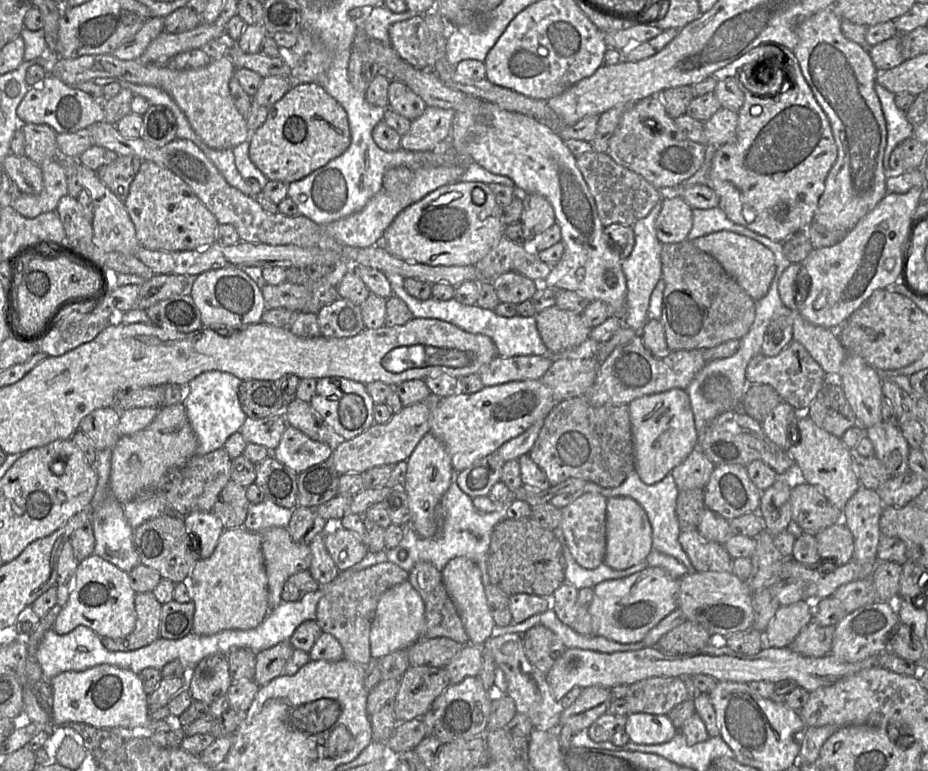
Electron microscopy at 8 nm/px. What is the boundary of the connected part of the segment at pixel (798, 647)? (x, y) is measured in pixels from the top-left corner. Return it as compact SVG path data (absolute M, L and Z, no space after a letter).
M813 621L805 625L788 648L808 657L821 657L830 653L835 626L821 626Z

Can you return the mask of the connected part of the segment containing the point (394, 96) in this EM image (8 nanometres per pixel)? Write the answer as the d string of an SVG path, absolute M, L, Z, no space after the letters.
M391 80L388 89L388 107L399 115L413 121L423 114L427 106L404 83Z

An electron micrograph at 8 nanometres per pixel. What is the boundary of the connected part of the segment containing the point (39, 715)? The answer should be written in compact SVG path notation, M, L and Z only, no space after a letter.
M102 664L89 668L82 672L66 671L62 672L50 680L53 688L52 714L47 712L38 704L35 695L28 687L23 687L23 711L29 716L33 723L45 726L52 723L55 726L63 726L69 723L88 724L97 729L108 729L110 731L121 732L125 739L130 733L143 734L150 737L153 731L148 718L147 694L143 689L142 682L138 674L132 671L118 668L116 666Z

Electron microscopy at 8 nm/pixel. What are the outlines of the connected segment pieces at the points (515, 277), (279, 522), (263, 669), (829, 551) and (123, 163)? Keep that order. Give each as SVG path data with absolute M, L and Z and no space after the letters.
M508 271L490 281L500 302L520 304L530 300L541 285L522 274Z
M265 499L261 503L251 504L244 522L244 528L252 532L265 531L271 527L287 527L293 510L278 506Z
M280 642L271 648L257 653L254 682L259 687L262 687L281 676L293 650L294 648L289 642Z
M836 523L815 535L817 551L822 560L832 560L844 565L853 559L854 538L843 523Z
M119 155L113 162L101 166L96 173L99 179L124 202L141 162L137 156Z

